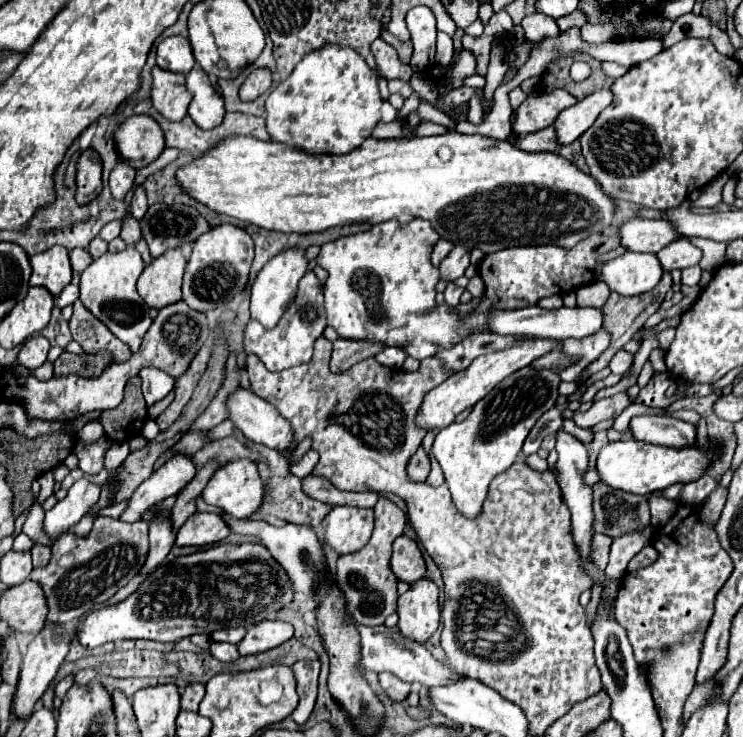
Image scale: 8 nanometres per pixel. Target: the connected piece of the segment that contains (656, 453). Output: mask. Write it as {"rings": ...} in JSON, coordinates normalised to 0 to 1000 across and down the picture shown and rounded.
{"rings":[[[833,597],[833,600],[817,600],[803,619],[803,640],[809,654],[820,657],[822,662],[852,668],[852,670],[876,670],[882,665],[895,665],[898,659],[908,654],[933,654],[938,651],[946,638],[954,632],[954,627],[962,621],[965,613],[946,613],[941,608],[890,608],[882,602],[868,602],[863,597]]]}

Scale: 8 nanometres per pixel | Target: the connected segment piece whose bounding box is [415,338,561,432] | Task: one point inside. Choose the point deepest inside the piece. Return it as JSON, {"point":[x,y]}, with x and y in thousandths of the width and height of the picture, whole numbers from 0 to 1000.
{"point":[592,552]}

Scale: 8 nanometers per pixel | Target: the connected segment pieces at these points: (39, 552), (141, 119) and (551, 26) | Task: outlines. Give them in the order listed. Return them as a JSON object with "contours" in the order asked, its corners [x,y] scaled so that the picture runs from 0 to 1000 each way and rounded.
{"contours":[[[[47,738],[47,741],[42,744],[42,754],[44,754],[44,768],[61,768],[61,765],[66,763],[69,744],[55,741],[55,738]]],[[[176,157],[155,179],[157,206],[166,220],[176,220],[179,228],[195,228],[222,201],[219,179],[203,157]]],[[[715,19],[715,22],[707,22],[704,30],[701,30],[704,41],[707,41],[707,52],[715,54],[715,57],[725,57],[731,52],[744,52],[744,49],[752,49],[752,35],[744,24],[734,22],[734,19]]]]}

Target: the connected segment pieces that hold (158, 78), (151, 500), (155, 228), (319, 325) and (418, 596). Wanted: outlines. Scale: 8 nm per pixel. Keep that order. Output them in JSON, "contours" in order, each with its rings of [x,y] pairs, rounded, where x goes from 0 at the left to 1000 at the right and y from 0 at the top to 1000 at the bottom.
{"contours":[[[[209,90],[203,100],[203,138],[209,149],[230,166],[246,163],[246,157],[252,157],[252,144],[257,138],[257,128],[249,119],[249,103],[217,95],[214,90]]],[[[238,616],[230,624],[225,624],[217,635],[211,635],[201,651],[195,651],[174,676],[174,689],[166,695],[163,706],[179,708],[187,706],[195,689],[209,687],[211,681],[241,670],[249,657],[254,657],[262,646],[265,635],[260,630],[260,621],[252,616]]],[[[211,274],[201,280],[198,290],[190,296],[190,318],[201,331],[206,350],[222,345],[230,336],[262,328],[279,312],[284,312],[284,307],[276,293],[271,293],[254,277],[225,280]]],[[[413,369],[402,383],[402,396],[392,410],[392,418],[376,434],[373,445],[357,448],[351,445],[351,440],[343,440],[343,434],[335,434],[330,448],[330,478],[346,480],[357,494],[357,499],[362,499],[365,505],[378,505],[384,499],[402,497],[419,488],[421,464],[435,453],[437,442],[440,442],[440,429],[435,418],[435,388],[421,369]]],[[[577,784],[556,790],[553,798],[542,809],[537,809],[534,833],[534,849],[540,860],[569,874],[591,849],[591,795]]]]}

